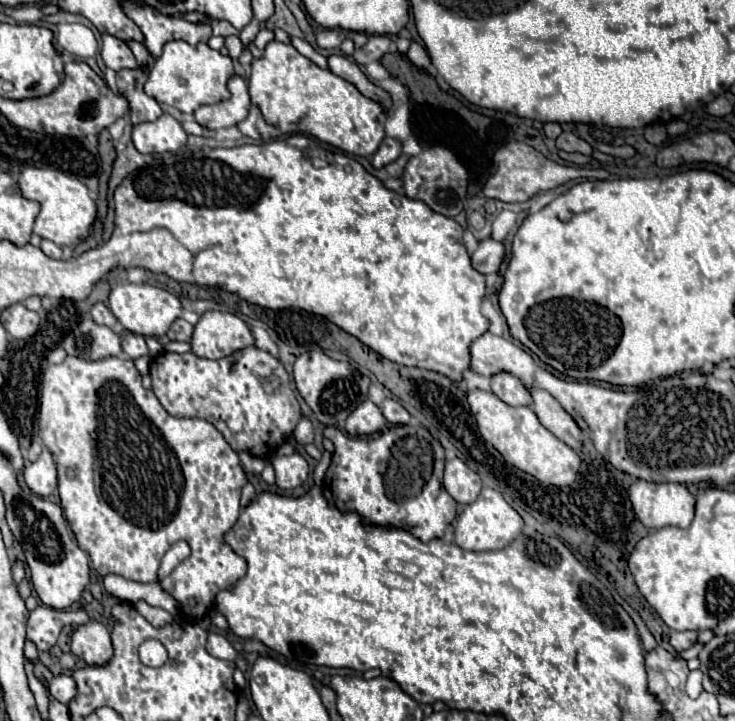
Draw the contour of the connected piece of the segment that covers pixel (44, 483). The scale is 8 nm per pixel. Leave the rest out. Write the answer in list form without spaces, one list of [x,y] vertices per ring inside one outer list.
[[[42,449],[40,457],[34,463],[28,463],[24,469],[26,485],[32,493],[40,497],[50,497],[56,491],[56,463],[50,449]]]

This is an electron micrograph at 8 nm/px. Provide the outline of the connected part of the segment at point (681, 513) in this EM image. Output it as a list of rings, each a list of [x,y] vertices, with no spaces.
[[[634,481],[630,485],[630,501],[634,507],[636,517],[648,529],[662,529],[668,525],[674,527],[688,527],[694,519],[694,495],[680,483],[648,483],[648,481]]]

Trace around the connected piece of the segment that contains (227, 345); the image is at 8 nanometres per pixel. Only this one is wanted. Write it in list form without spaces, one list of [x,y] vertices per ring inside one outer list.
[[[206,311],[194,325],[192,351],[204,359],[222,359],[254,345],[250,327],[234,313]]]

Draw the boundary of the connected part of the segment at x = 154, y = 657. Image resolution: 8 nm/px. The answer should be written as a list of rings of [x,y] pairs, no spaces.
[[[147,639],[139,647],[139,658],[146,666],[162,667],[166,663],[166,649],[156,639]]]

